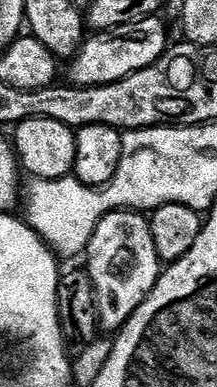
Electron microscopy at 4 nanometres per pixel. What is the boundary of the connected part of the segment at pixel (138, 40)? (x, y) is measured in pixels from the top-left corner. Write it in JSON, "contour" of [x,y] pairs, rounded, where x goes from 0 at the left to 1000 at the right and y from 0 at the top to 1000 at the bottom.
{"contour":[[[728,44],[631,49],[618,59],[576,59],[516,72],[512,80],[419,88],[382,109],[359,140],[318,155],[318,212],[346,225],[498,220],[516,209],[553,209],[645,178],[700,171],[760,137],[774,119],[765,70],[737,52]]]}

